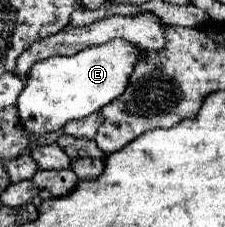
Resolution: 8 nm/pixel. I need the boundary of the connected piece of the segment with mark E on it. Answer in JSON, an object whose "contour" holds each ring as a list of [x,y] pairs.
{"contour":[[[111,39],[105,45],[89,47],[69,57],[49,57],[35,63],[29,71],[25,89],[17,99],[23,127],[33,135],[51,133],[59,131],[67,121],[101,111],[125,93],[131,73],[141,59],[145,59],[143,47],[125,39]]]}

